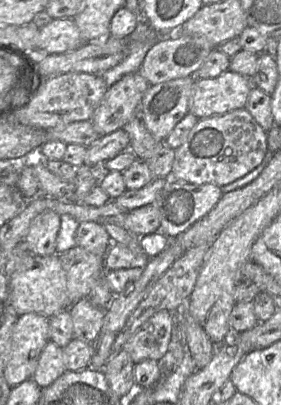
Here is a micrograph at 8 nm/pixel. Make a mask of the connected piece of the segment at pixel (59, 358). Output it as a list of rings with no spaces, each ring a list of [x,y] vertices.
[[[49,340],[43,348],[36,370],[32,379],[40,388],[52,384],[58,377],[65,373],[62,348]]]

